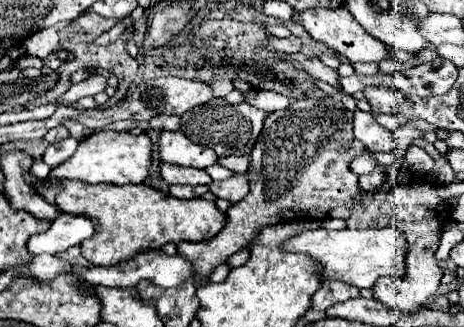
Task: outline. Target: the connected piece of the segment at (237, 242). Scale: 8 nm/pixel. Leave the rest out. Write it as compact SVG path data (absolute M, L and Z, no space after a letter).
M322 97L322 99L300 99L288 105L282 111L274 111L266 117L262 135L258 137L258 143L252 149L250 155L250 193L234 203L226 215L228 223L226 227L212 237L210 241L200 243L178 243L176 251L178 255L186 255L190 263L194 263L194 279L206 279L210 271L214 271L218 265L222 265L230 255L242 251L250 239L258 235L258 231L266 225L274 225L280 221L304 221L304 219L348 219L350 211L354 209L354 199L362 193L362 187L358 185L358 175L350 171L350 163L354 157L362 153L362 143L358 143L352 135L352 113L344 109L338 97Z

